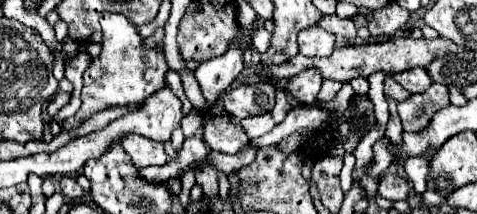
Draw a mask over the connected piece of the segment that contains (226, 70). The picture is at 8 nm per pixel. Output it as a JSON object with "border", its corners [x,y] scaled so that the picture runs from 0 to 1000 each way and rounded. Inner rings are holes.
{"border":[[[499,117],[499,154],[478,210],[478,238],[465,266],[428,285],[407,322],[407,350],[423,407],[436,500],[444,500],[461,435],[470,435],[503,350],[503,332],[512,322],[512,248],[516,229],[524,229],[524,210],[528,164],[516,164],[516,145]]]}

